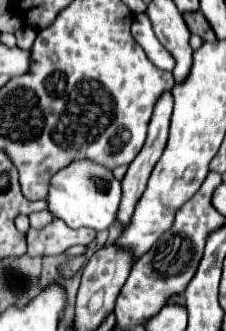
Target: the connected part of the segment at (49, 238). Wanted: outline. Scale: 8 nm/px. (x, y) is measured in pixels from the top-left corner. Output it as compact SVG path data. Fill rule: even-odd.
M54 219L42 231L30 229L26 233L28 239L28 255L44 257L44 255L60 255L74 245L90 245L96 237L92 229L72 229L62 219Z

